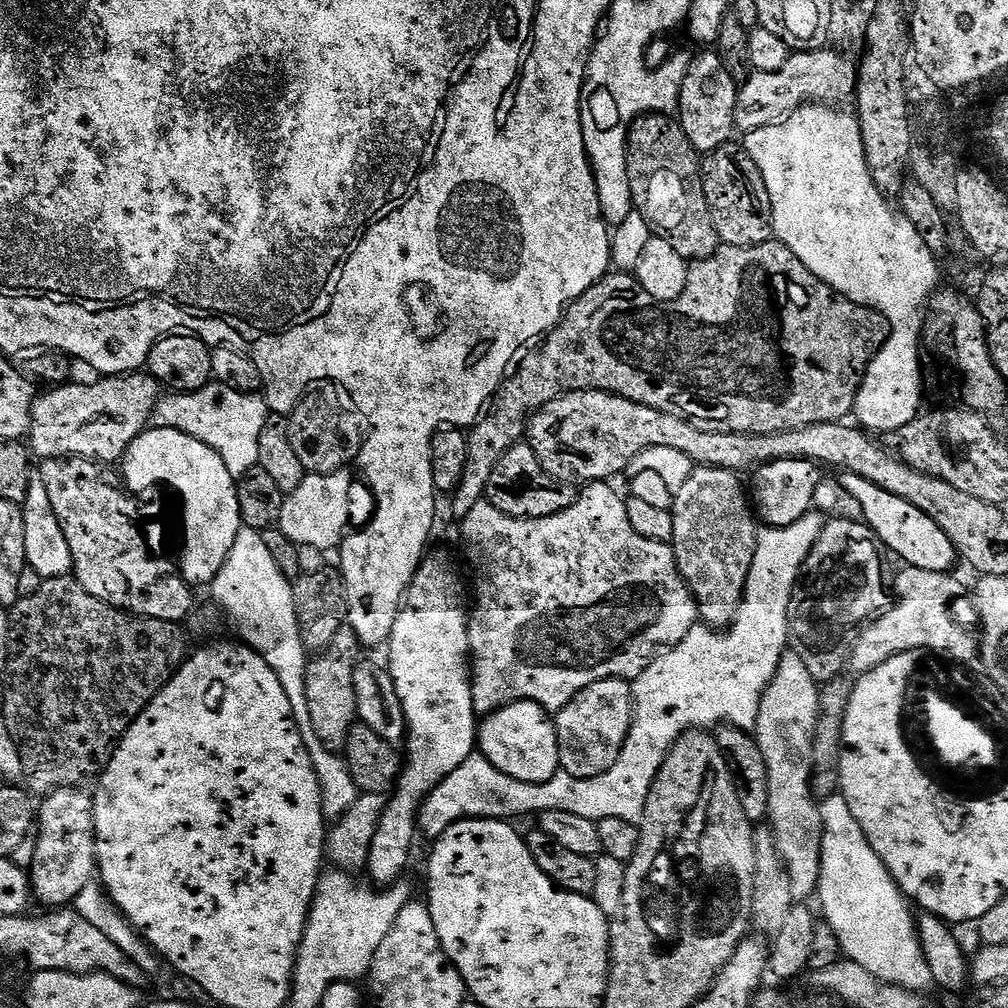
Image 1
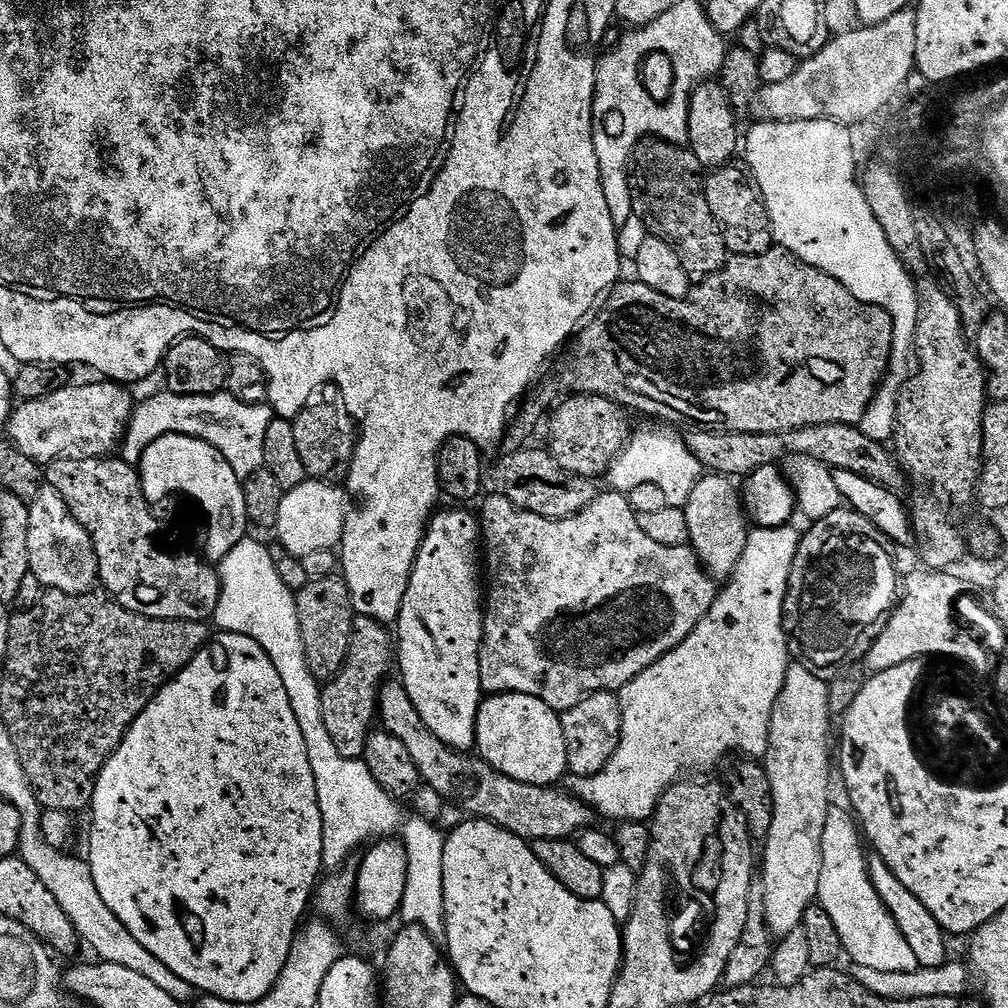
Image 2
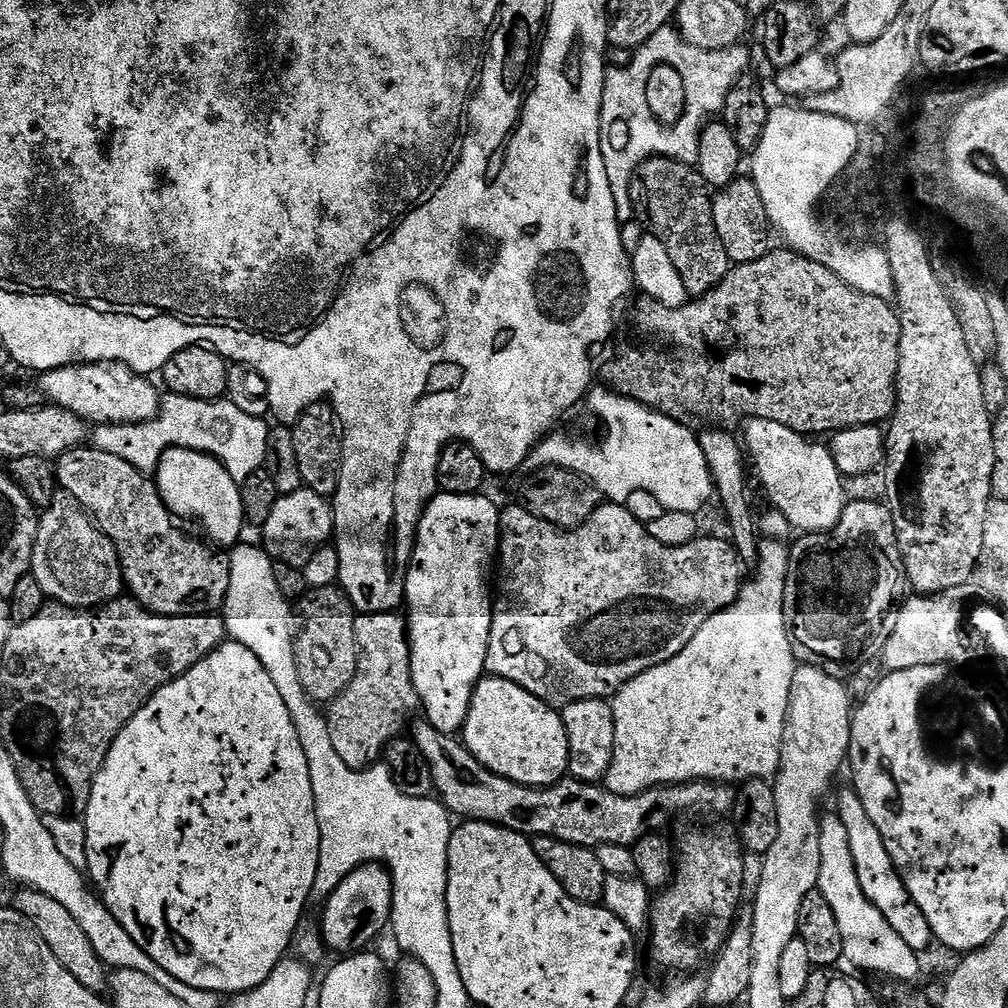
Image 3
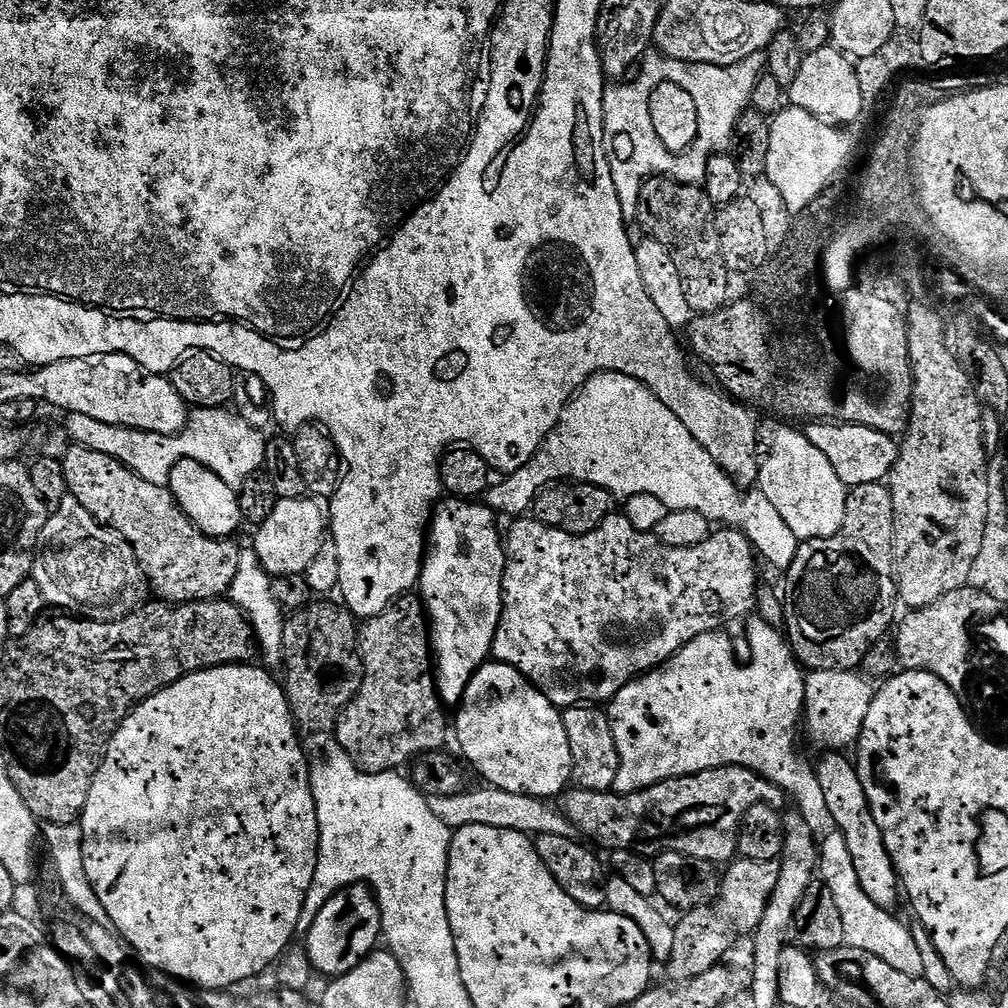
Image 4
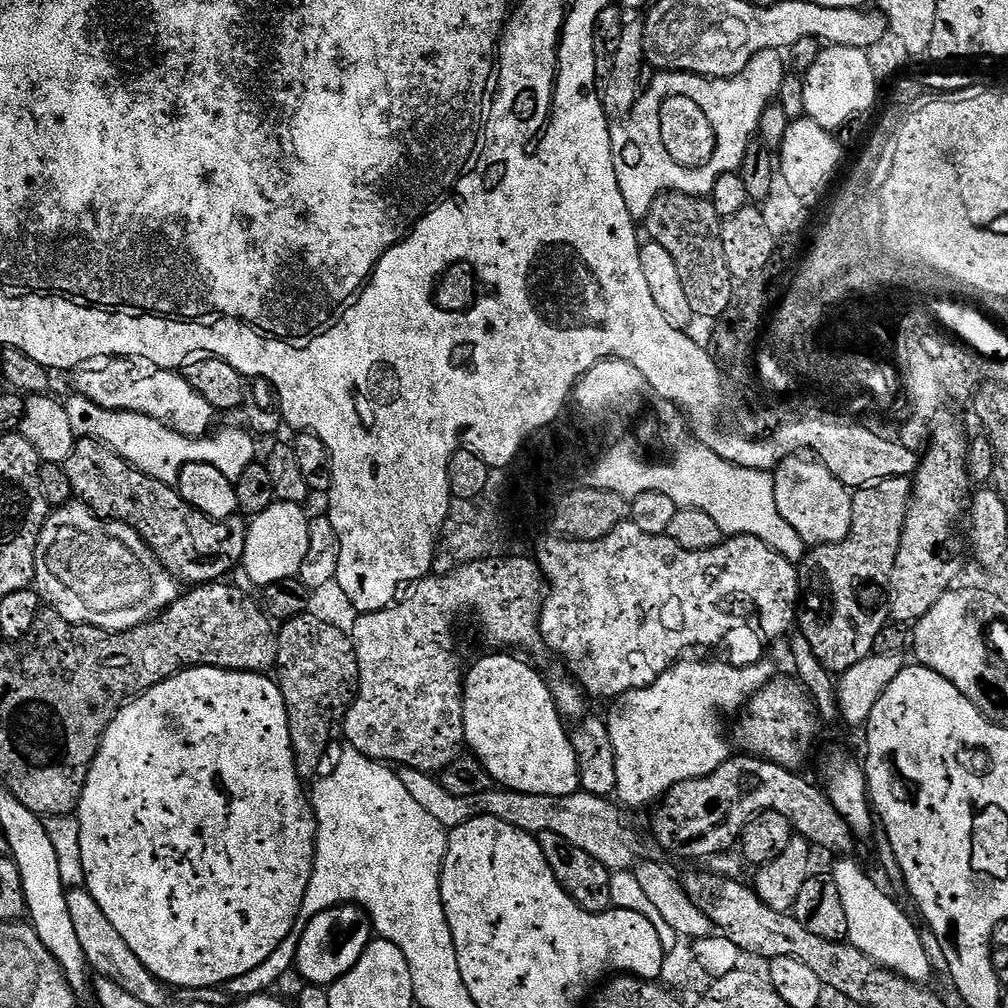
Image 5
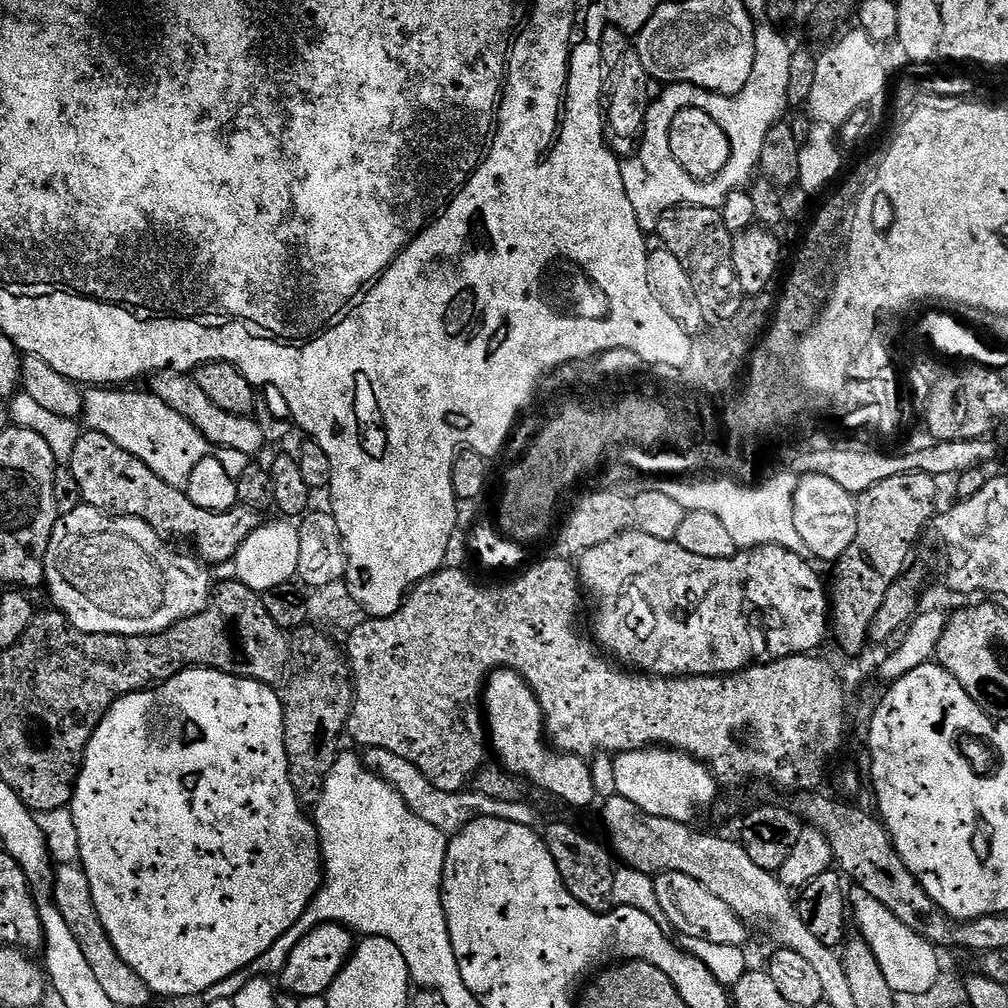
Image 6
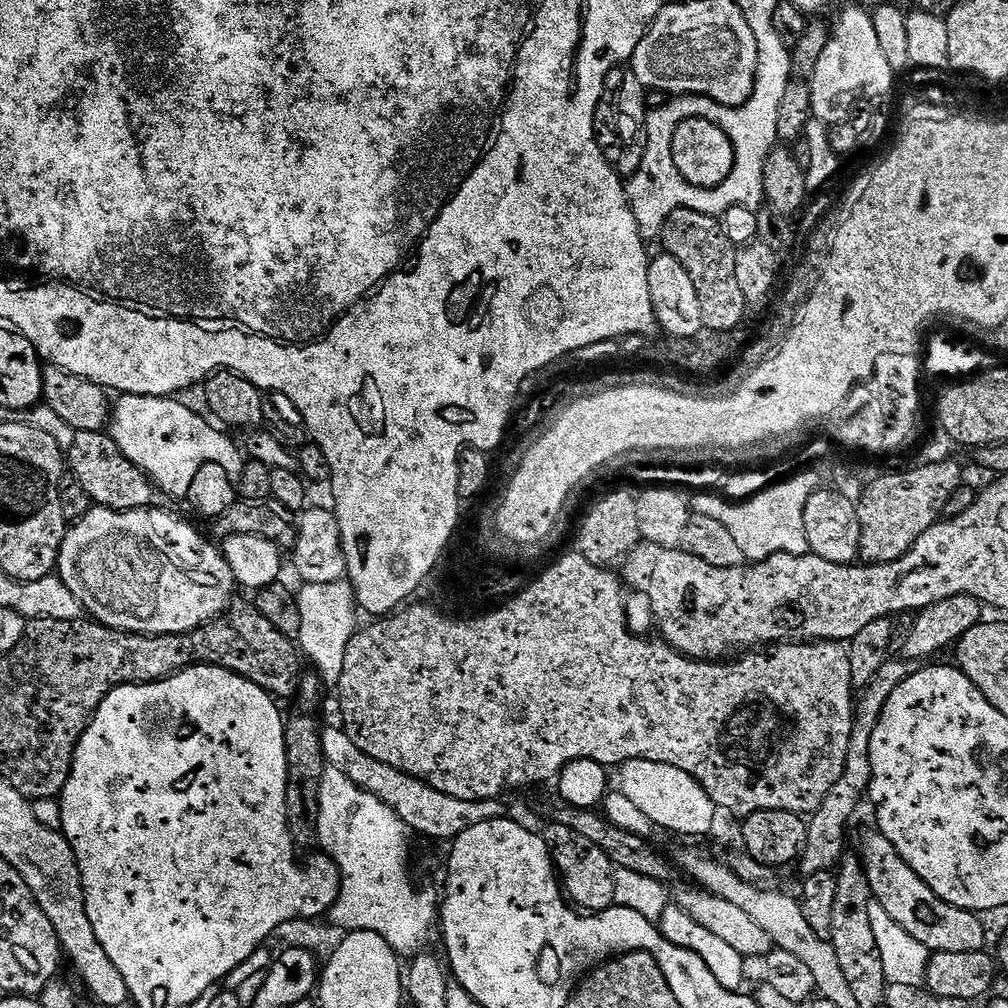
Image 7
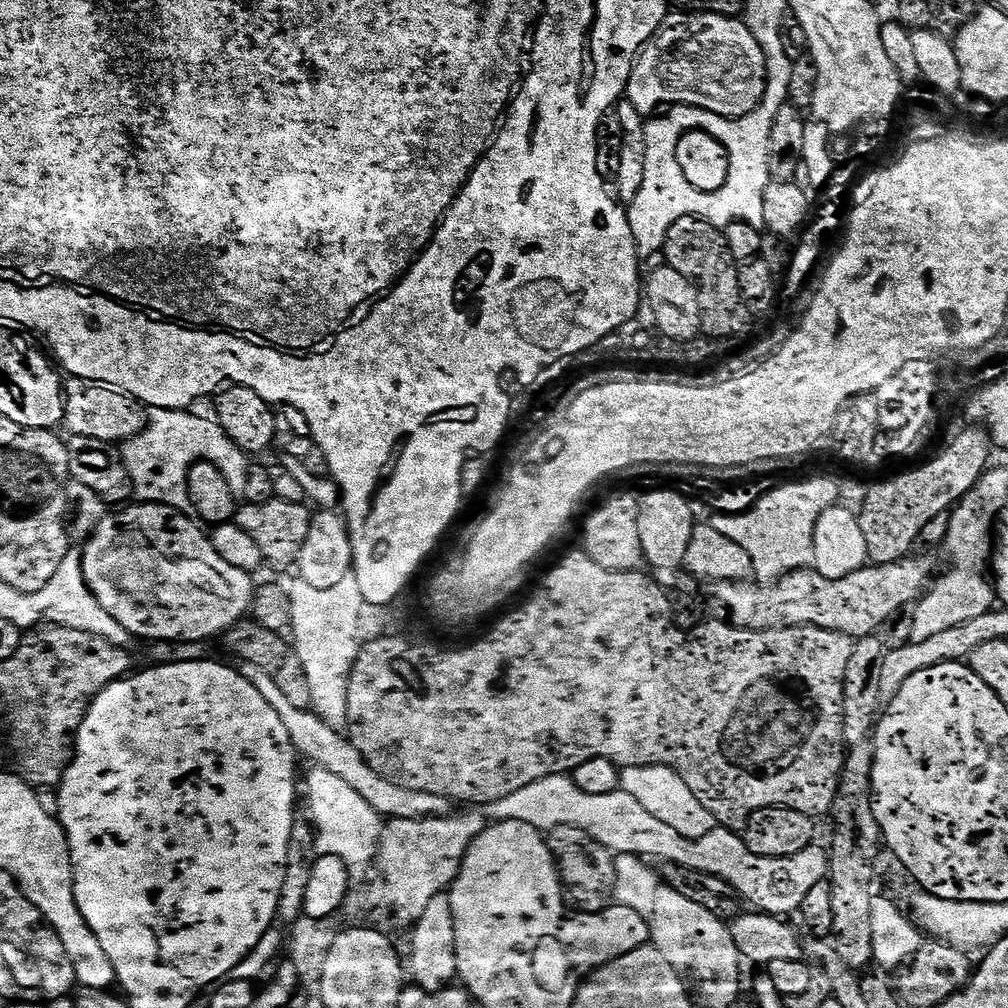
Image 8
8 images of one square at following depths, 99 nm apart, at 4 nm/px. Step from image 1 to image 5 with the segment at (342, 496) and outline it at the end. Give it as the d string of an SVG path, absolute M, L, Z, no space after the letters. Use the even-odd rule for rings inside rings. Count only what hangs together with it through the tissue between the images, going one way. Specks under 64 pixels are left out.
M271 504L262 514L251 517L244 547L242 569L250 576L253 585L263 586L299 577L302 558L310 546L310 516L298 504Z

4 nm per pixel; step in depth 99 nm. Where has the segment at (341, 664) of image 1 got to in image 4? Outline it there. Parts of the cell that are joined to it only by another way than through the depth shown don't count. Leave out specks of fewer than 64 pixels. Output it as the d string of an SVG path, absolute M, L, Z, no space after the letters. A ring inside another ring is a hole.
M405 594L400 599L392 603L392 607L384 611L381 616L369 616L359 625L358 628L358 647L360 650L360 660L364 664L364 681L358 690L358 694L351 700L343 712L340 714L339 720L336 722L334 729L334 739L342 746L342 750L352 761L356 764L357 768L364 772L384 772L400 770L417 756L421 756L424 752L435 752L445 747L444 739L449 739L450 736L450 716L446 711L445 705L442 703L440 693L436 690L436 677L434 672L434 657L430 647L430 625L428 617L422 611L422 604L415 595Z

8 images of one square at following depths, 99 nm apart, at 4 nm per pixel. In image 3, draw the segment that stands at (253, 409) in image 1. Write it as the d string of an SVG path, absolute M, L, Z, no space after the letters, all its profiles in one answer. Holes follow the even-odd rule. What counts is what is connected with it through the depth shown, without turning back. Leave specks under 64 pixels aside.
M168 394L161 399L160 413L153 420L146 420L141 424L95 425L90 432L90 444L98 450L106 450L106 454L115 454L122 458L122 462L130 462L130 466L145 474L155 473L167 448L207 452L220 462L230 478L239 482L263 469L270 431L268 422L265 417L245 414L226 398L195 400Z

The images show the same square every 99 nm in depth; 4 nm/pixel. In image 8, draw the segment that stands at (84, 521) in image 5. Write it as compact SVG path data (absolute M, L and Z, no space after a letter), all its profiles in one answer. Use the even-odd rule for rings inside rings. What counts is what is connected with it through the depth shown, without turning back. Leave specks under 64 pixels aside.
M142 502L128 507L105 516L83 545L81 562L86 586L93 592L102 610L120 622L133 638L208 640L211 636L219 637L249 615L254 593L253 577L249 573L243 572L238 566L230 566L226 558L216 560L218 550L214 550L213 545L208 548L211 540L204 544L204 564L200 564L200 540L196 540L196 536L192 536L192 544L188 544L188 560L192 560L192 564L188 564L188 560L180 560L180 564L176 564L176 560L168 560L164 552L156 552L156 548L152 548L152 532L148 532L148 528L152 528L152 516L164 524L164 512L145 508Z

